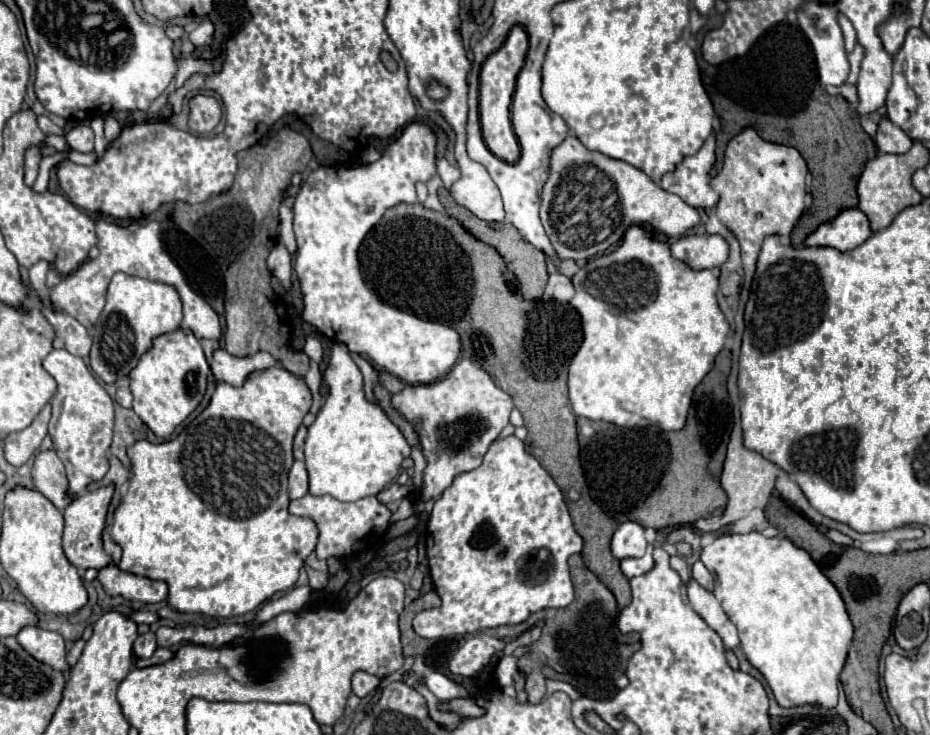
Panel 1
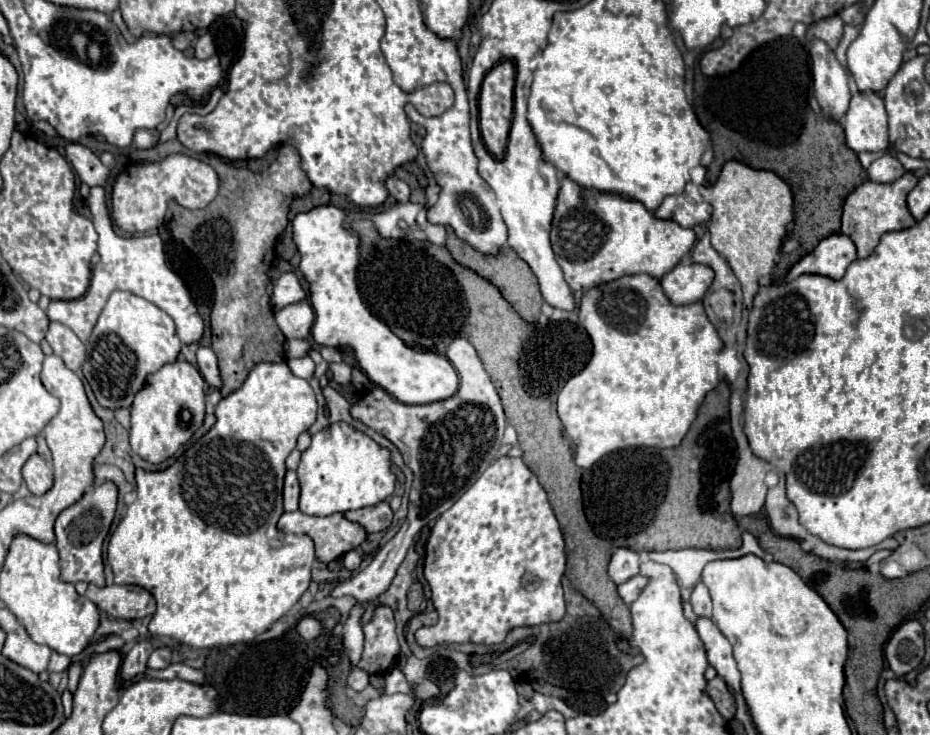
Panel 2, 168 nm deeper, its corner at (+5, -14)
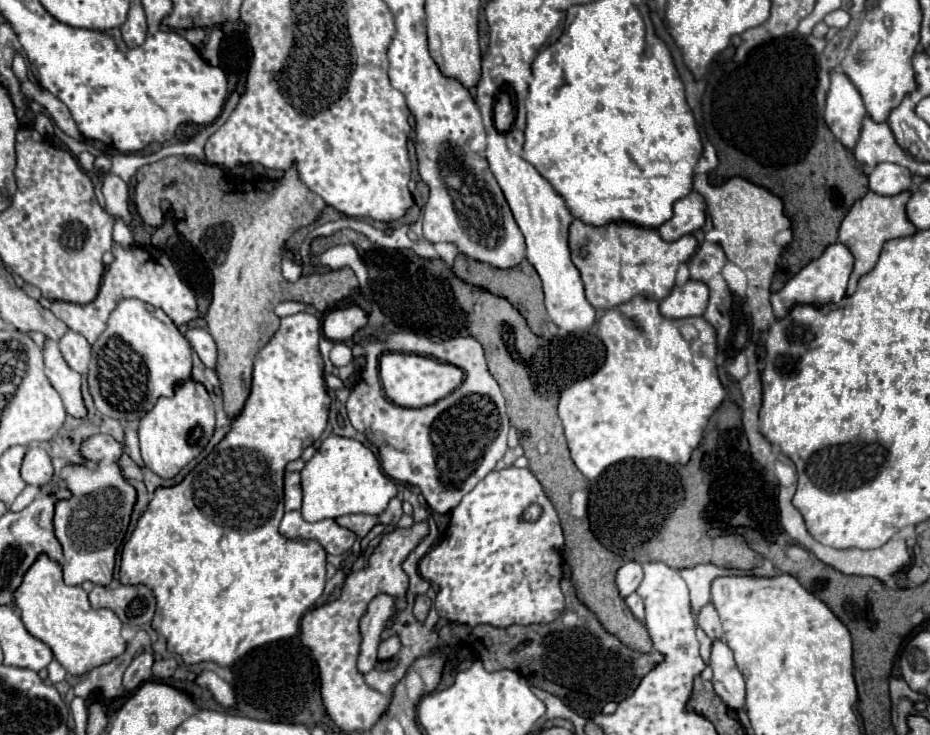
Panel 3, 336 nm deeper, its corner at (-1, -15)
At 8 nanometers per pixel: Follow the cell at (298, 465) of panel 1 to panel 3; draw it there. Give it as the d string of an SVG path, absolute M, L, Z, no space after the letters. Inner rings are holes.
M298 472L284 474L284 504L286 510L300 510L302 506L302 488Z

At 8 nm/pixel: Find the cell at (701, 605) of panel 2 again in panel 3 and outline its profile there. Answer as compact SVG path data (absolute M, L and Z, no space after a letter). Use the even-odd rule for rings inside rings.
M712 604L702 608L702 612L698 614L698 626L706 632L706 636L710 640L722 640L722 624L720 624L718 612Z

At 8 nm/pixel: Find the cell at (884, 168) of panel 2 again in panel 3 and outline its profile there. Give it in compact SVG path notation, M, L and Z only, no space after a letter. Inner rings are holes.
M882 162L868 176L868 188L880 196L896 196L910 190L912 174L900 164Z

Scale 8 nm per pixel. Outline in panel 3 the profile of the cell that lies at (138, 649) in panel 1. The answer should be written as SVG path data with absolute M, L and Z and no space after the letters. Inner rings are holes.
M150 652L138 654L132 660L132 664L124 672L124 690L126 692L134 692L136 688L140 688L144 682L148 682L152 678L152 662L154 662L154 656Z

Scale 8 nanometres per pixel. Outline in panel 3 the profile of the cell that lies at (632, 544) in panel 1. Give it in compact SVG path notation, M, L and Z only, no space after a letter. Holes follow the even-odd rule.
M626 562L616 574L616 586L622 598L636 592L640 582L642 582L642 566L638 562Z

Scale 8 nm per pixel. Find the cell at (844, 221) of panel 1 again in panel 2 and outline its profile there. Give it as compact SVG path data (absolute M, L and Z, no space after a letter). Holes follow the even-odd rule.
M844 233L828 235L818 243L814 251L804 255L788 273L788 279L796 279L802 273L826 275L832 279L840 279L846 267L856 259L856 245Z

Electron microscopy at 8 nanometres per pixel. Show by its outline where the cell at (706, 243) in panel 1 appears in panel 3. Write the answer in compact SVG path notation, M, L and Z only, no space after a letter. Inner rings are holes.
M688 280L682 288L674 286L670 296L660 302L660 314L670 320L702 316L706 310L706 300L706 288L702 288L702 284L694 284L694 280Z

